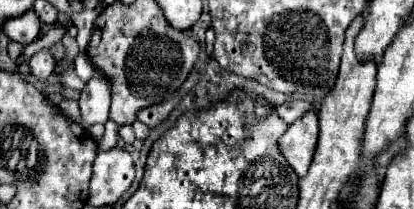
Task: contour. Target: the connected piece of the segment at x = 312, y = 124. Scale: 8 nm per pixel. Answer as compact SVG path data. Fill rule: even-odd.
M314 111L294 121L288 127L288 131L278 139L284 157L294 167L298 177L304 177L308 173L316 143L318 143L318 115Z

